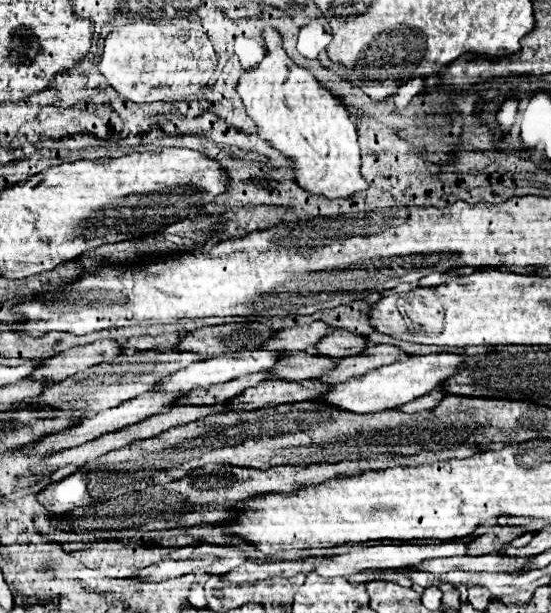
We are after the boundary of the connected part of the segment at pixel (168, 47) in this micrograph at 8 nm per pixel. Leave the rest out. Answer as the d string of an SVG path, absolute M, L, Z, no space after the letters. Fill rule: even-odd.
M127 23L105 39L99 71L107 83L133 103L187 101L203 89L217 67L217 55L205 33L191 29L191 37L173 23Z

